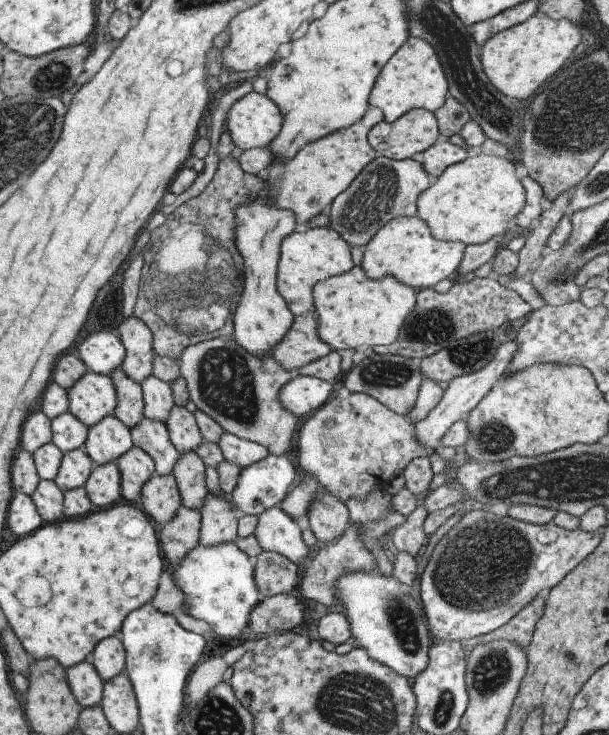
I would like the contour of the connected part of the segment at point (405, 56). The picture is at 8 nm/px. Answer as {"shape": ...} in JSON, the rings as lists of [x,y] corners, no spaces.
{"shape":[[[407,37],[375,77],[368,96],[368,106],[381,110],[382,120],[390,123],[409,109],[420,108],[433,112],[445,102],[447,95],[448,82],[434,48],[427,41]]]}

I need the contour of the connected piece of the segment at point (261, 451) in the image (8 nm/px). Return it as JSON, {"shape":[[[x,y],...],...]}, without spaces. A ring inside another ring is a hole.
{"shape":[[[225,431],[221,433],[216,443],[224,458],[236,464],[240,469],[268,455],[268,450],[264,446],[250,440],[240,439]]]}

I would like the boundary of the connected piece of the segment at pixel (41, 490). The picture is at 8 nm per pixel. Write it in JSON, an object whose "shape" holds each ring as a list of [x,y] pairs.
{"shape":[[[40,479],[29,498],[43,523],[52,523],[64,518],[63,493],[52,480]]]}

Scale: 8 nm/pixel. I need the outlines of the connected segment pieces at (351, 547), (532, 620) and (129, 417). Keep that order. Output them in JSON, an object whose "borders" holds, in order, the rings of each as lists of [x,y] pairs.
{"borders":[[[[349,525],[345,527],[341,537],[329,543],[329,546],[319,549],[317,554],[311,558],[309,566],[302,568],[296,593],[301,600],[309,598],[309,600],[315,600],[315,602],[327,606],[338,604],[338,599],[334,598],[334,589],[332,588],[337,578],[342,574],[353,571],[375,573],[375,570],[377,570],[376,565],[373,555],[362,546],[362,542],[357,536],[356,528]]],[[[544,594],[535,597],[527,603],[511,620],[491,633],[483,635],[481,643],[488,643],[497,639],[513,641],[525,648],[531,640],[533,629],[539,617],[543,614]]],[[[121,368],[111,371],[108,377],[111,379],[116,394],[112,414],[130,430],[143,417],[143,397],[140,384],[128,379]]]]}

